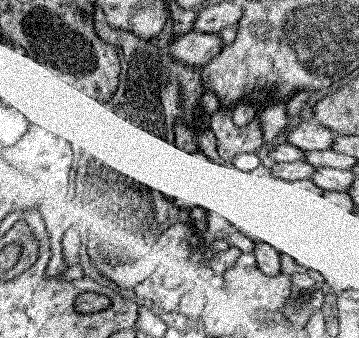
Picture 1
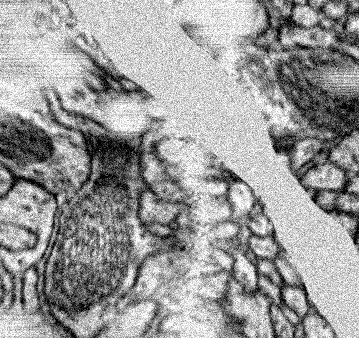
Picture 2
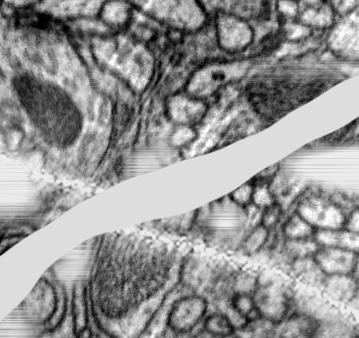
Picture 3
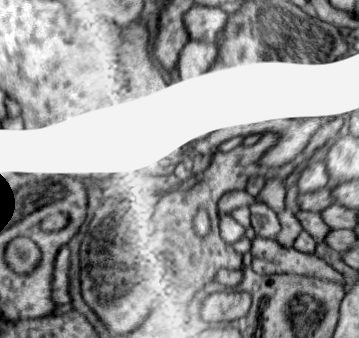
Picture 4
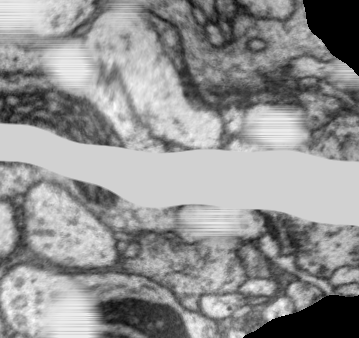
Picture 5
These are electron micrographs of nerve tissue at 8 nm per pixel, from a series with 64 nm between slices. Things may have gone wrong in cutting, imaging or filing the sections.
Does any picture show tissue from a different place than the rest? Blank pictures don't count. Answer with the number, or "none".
5

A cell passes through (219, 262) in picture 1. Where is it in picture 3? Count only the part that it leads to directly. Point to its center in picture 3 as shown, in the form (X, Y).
(271, 298)

